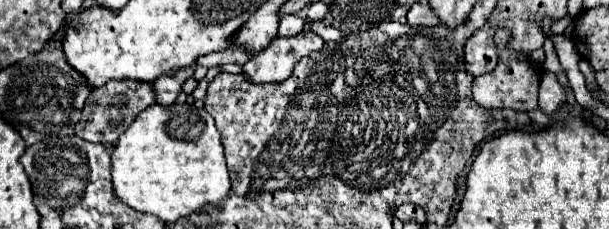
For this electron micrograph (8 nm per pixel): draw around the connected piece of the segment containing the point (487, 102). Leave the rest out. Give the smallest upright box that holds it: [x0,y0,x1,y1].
[472,30,540,110]

